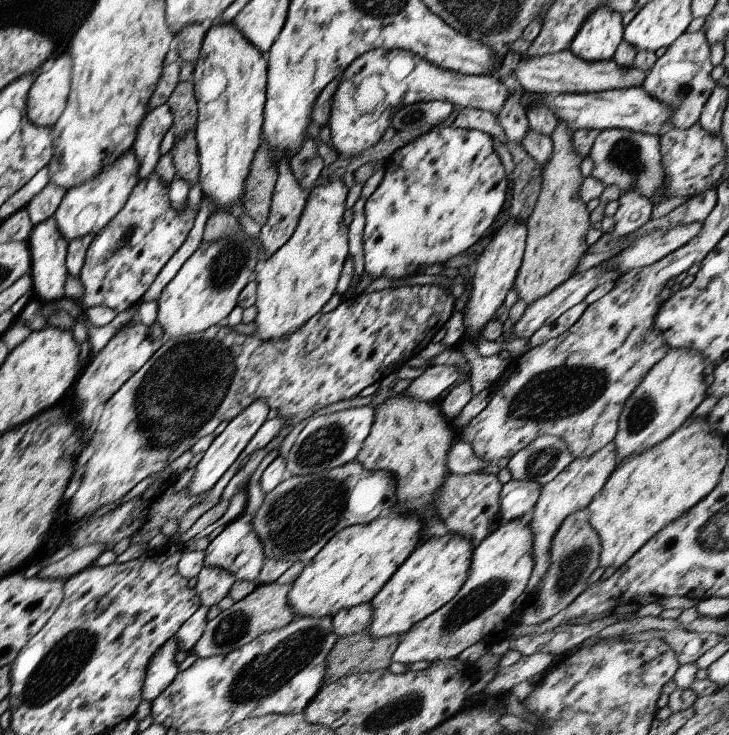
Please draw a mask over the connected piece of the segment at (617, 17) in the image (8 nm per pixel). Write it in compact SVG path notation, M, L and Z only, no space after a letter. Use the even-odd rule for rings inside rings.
M600 5L583 20L569 48L587 61L612 59L624 39L623 14Z

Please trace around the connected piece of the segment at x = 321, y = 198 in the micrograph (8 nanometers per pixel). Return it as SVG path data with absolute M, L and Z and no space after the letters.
M343 177L331 179L323 184L316 185L309 192L304 210L300 215L296 230L290 240L279 248L263 267L256 272L257 299L254 306L257 308L257 317L254 321L258 325L256 335L264 340L283 339L297 331L307 320L316 313L337 292L337 284L342 267L348 256L348 227L343 224L343 214L346 212L346 197L349 188L344 185Z

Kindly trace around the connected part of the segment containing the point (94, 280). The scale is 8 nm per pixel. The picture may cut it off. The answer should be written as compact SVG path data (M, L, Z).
M154 171L140 179L127 203L108 224L95 234L85 254L79 277L83 284L80 305L84 308L108 307L122 312L142 301L144 293L176 250L184 244L194 224L198 209L186 206L179 212L171 205L171 185L163 183Z

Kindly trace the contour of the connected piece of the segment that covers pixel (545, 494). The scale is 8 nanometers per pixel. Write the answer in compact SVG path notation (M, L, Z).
M612 441L588 458L574 458L552 482L541 488L538 500L533 506L532 519L528 523L533 532L533 557L535 558L534 568L526 590L529 596L548 568L549 548L556 529L562 524L564 517L580 509L586 509L601 491L601 488L604 488L618 465L616 449L615 442Z

